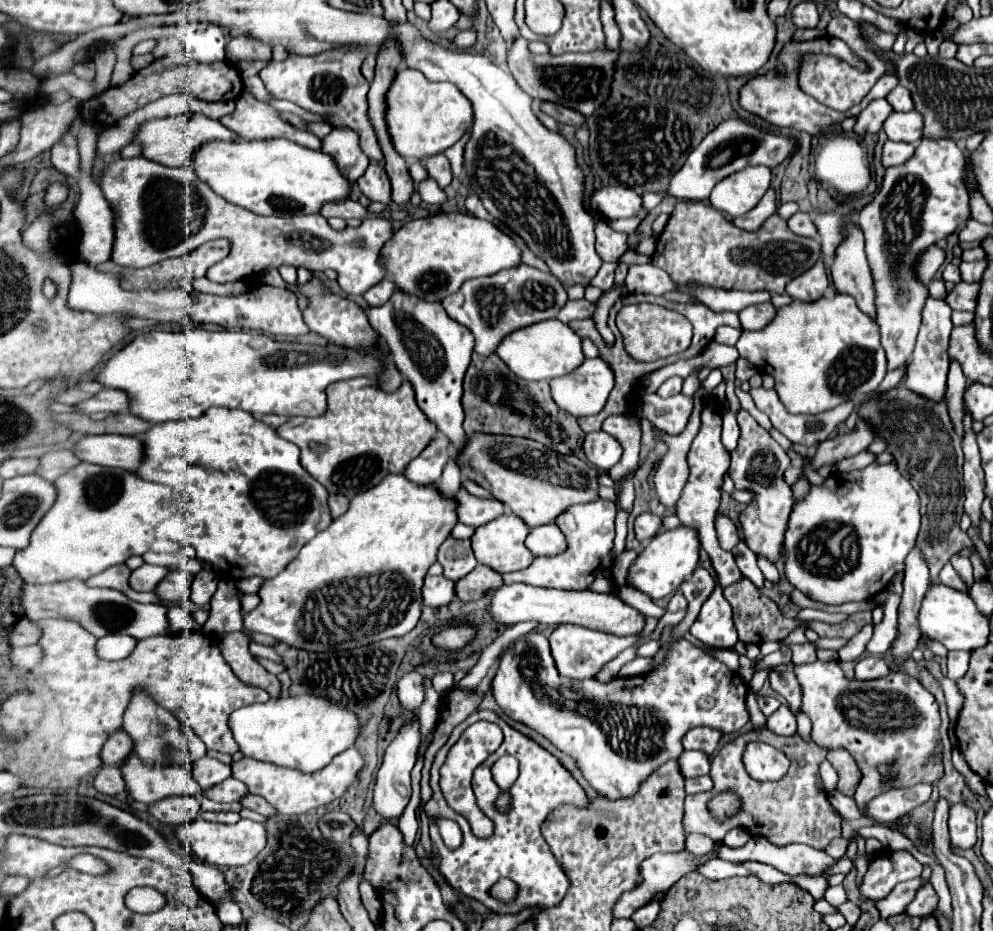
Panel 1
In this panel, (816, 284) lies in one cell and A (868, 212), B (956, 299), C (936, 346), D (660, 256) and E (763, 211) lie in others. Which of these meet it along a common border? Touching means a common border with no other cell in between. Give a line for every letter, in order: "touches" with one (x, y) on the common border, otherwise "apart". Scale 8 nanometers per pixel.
A: apart
B: apart
C: apart
D: touches (801, 274)
E: apart

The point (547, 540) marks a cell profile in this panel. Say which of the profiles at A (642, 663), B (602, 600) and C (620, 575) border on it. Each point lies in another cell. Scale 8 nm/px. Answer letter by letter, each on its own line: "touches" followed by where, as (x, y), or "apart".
A: apart
B: apart
C: apart

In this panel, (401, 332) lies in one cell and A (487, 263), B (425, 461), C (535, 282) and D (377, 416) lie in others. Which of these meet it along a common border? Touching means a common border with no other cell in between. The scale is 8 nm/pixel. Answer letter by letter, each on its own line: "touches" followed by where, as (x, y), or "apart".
A: touches (416, 295)
B: touches (447, 438)
C: touches (460, 324)
D: touches (419, 407)

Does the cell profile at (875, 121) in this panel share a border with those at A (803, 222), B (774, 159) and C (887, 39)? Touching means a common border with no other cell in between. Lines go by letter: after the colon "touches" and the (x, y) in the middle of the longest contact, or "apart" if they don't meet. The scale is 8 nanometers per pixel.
A: apart
B: apart
C: apart

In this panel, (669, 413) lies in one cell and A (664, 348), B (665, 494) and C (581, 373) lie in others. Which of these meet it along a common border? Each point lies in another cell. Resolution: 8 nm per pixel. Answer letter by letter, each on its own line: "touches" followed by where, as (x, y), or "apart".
A: apart
B: touches (685, 425)
C: apart

